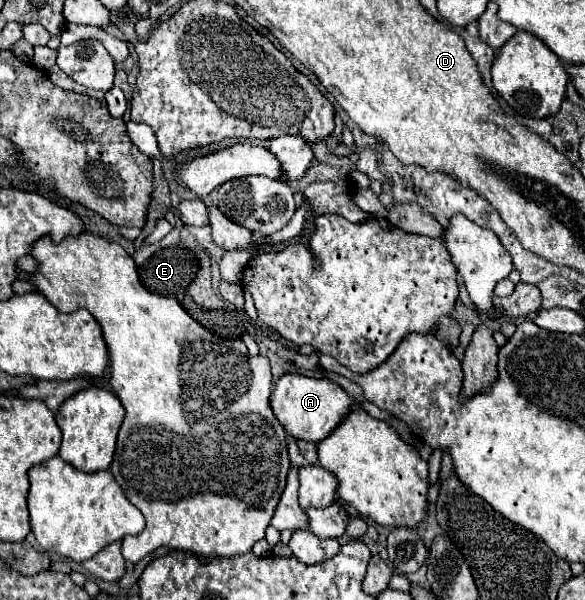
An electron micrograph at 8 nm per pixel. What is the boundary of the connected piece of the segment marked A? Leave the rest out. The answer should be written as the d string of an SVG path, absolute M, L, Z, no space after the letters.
M285 374L275 382L275 390L271 394L271 408L285 432L297 440L321 442L327 438L351 412L351 408L361 406L359 400L349 396L339 384L327 378L307 378L301 374Z

